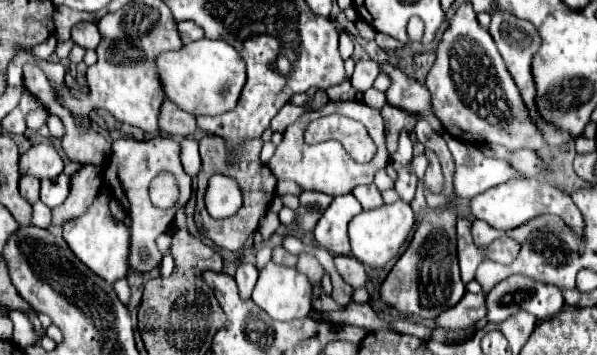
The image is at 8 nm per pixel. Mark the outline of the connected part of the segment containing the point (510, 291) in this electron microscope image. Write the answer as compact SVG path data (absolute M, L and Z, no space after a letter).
M512 275L486 295L486 307L490 321L504 321L520 309L544 319L564 307L564 297L556 285L526 275Z

